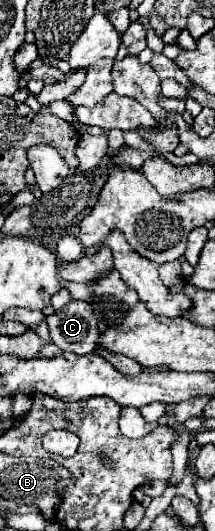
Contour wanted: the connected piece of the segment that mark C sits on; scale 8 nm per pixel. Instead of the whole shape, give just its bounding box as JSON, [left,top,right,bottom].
[47,301,97,355]

